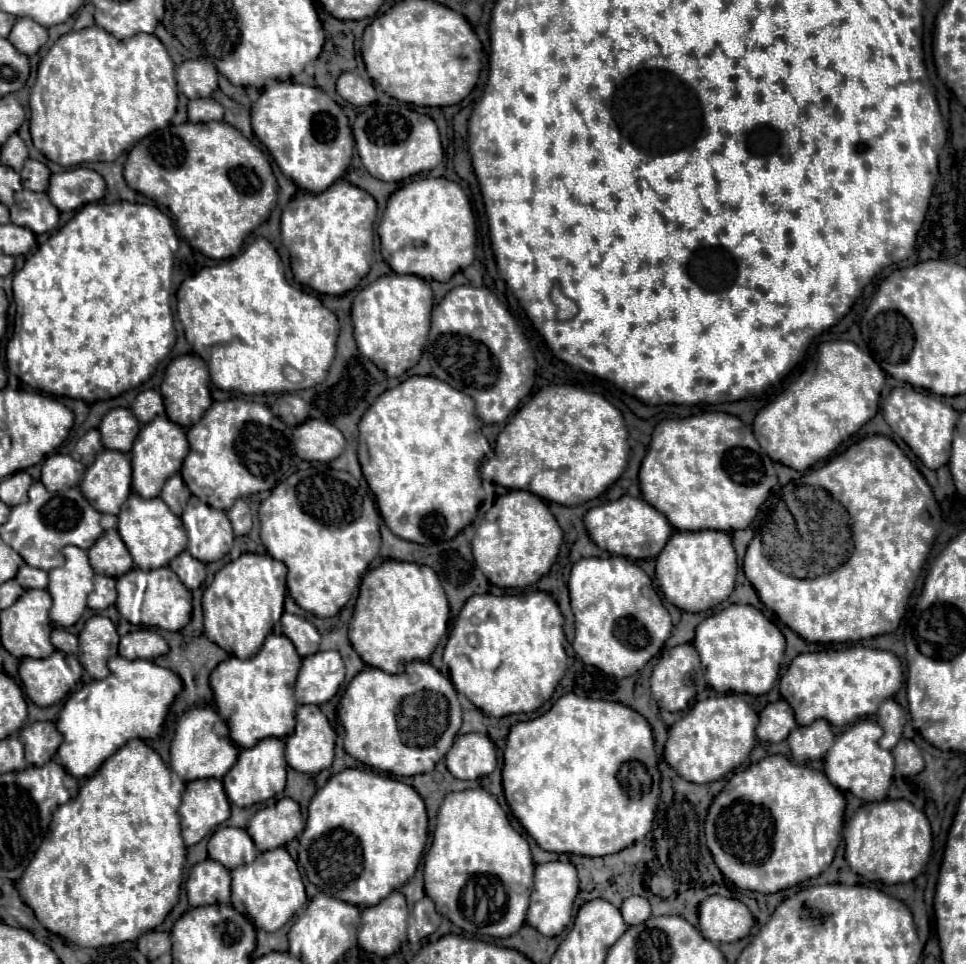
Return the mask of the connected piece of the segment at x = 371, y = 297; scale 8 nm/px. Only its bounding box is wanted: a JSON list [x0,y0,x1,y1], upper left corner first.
[352,275,432,377]

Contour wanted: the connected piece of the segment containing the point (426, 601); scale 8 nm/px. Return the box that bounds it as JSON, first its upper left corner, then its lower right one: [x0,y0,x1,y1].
[348,559,450,673]

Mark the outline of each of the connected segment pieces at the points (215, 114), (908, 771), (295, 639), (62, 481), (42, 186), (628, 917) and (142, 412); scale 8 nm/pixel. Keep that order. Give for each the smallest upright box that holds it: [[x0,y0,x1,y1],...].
[[188,97,224,123],[892,739,924,777],[282,613,320,657],[42,453,84,491],[20,159,50,191],[620,895,650,925],[132,389,164,425]]

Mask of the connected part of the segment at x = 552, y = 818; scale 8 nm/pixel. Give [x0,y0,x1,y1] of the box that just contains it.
[502,693,660,857]

